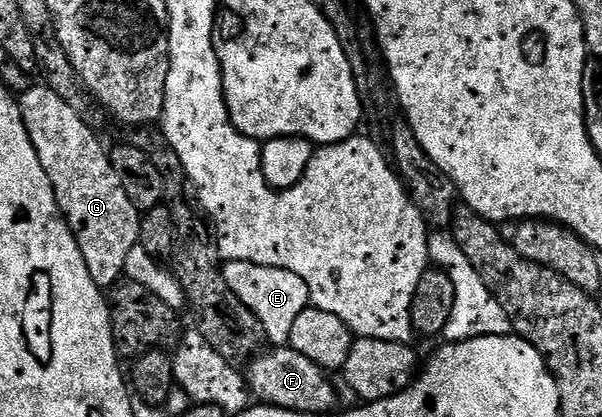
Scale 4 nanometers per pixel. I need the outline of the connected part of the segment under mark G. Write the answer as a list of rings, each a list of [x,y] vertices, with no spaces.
[[[34,86],[26,92],[20,93],[19,107],[23,126],[35,146],[35,154],[47,174],[47,178],[53,187],[53,193],[57,199],[57,205],[61,208],[61,215],[69,224],[73,232],[75,242],[83,254],[83,262],[87,262],[87,270],[98,288],[108,290],[122,279],[125,271],[125,259],[127,254],[138,247],[141,239],[142,213],[127,198],[127,190],[123,190],[123,182],[119,182],[119,174],[109,161],[107,148],[97,141],[97,136],[88,128],[86,117],[83,117],[71,107],[55,90],[47,86]]]

